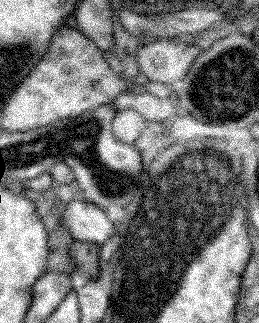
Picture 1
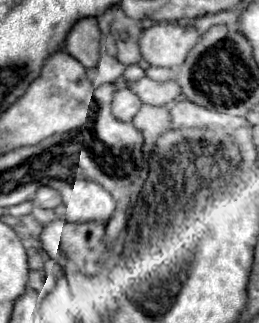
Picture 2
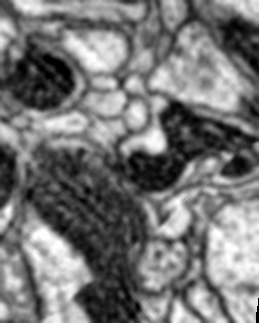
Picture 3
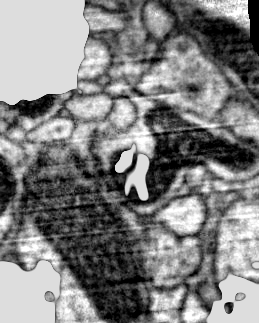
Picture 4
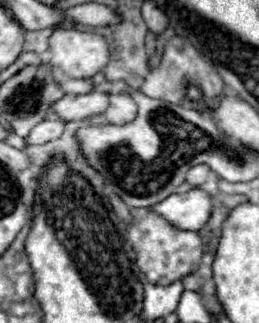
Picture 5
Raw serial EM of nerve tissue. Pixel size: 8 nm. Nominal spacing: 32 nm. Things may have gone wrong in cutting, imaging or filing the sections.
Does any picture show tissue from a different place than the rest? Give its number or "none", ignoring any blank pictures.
none

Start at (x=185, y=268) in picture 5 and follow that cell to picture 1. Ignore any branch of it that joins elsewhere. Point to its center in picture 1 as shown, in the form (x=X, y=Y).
(x=88, y=255)

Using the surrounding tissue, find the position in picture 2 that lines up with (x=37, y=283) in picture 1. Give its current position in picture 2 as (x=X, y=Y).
(x=19, y=298)

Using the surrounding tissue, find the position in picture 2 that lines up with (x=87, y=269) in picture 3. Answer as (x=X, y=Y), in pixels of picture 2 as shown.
(x=199, y=257)

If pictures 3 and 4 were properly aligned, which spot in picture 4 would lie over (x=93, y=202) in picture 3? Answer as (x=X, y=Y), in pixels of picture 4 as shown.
(x=76, y=212)

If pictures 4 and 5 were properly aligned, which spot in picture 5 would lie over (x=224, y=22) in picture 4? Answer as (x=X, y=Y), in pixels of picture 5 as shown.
(x=219, y=27)

